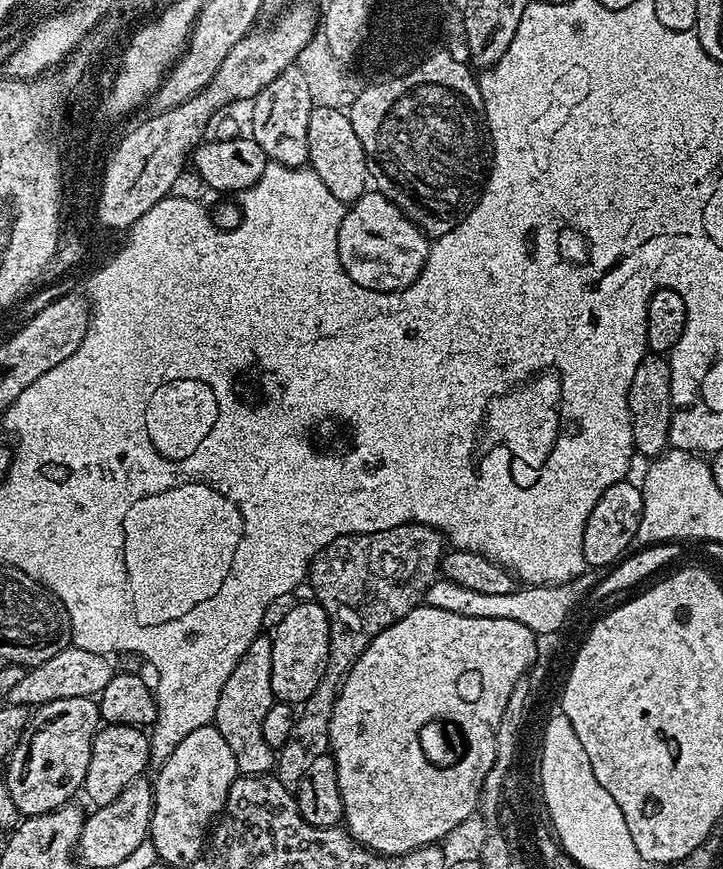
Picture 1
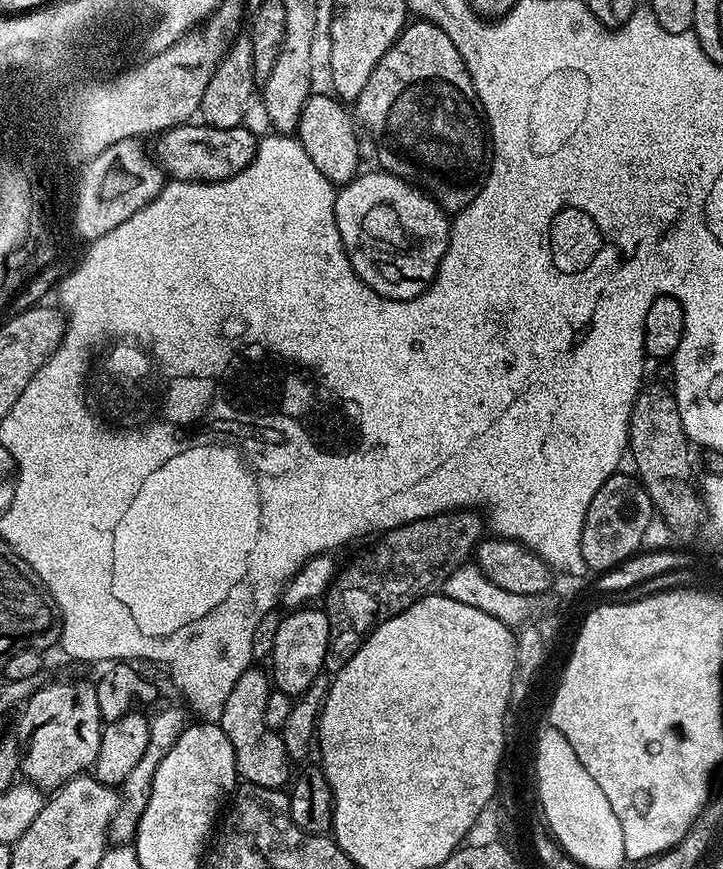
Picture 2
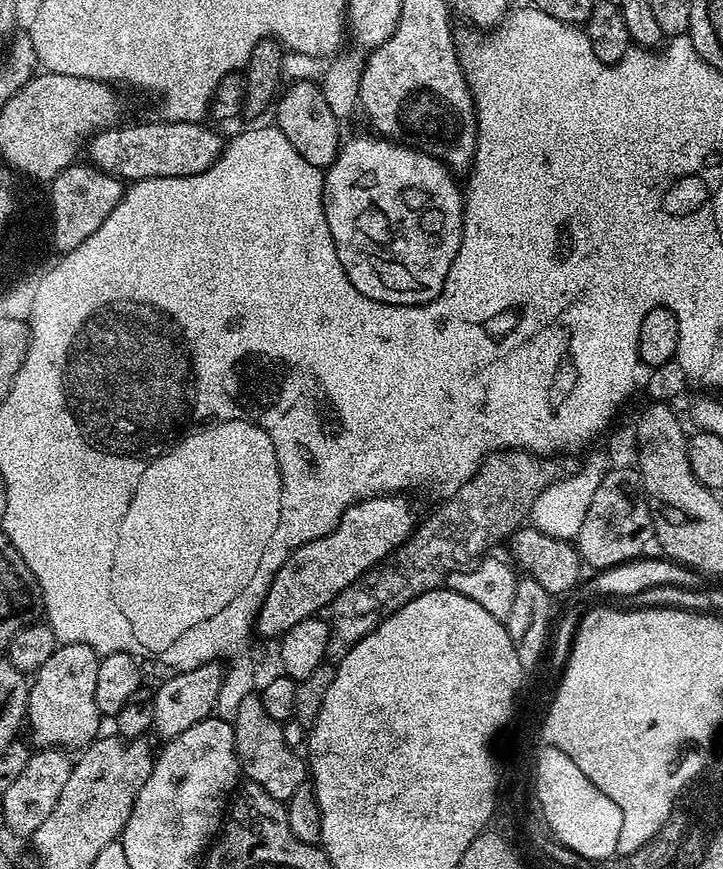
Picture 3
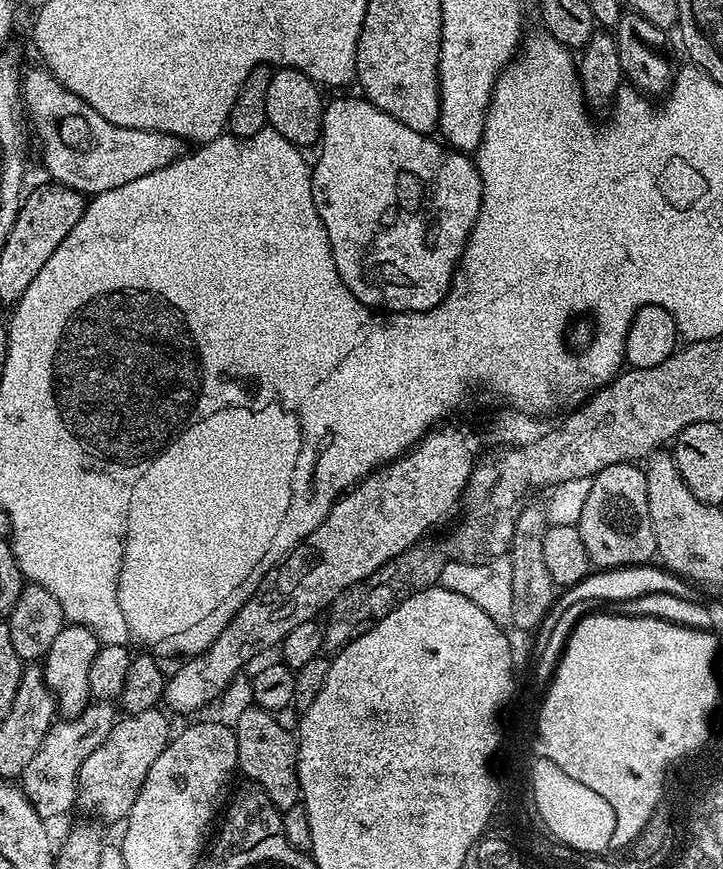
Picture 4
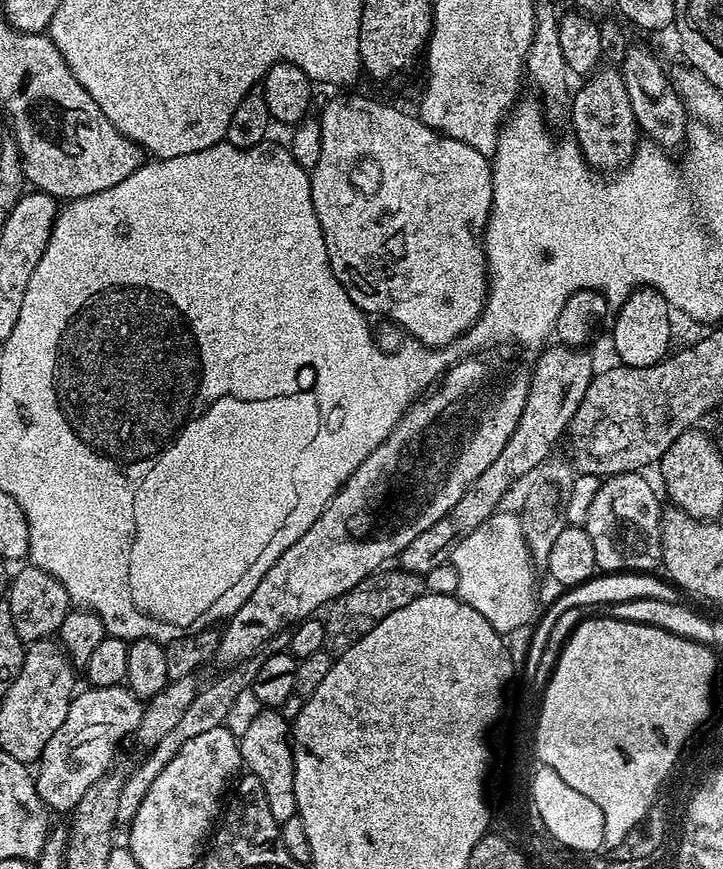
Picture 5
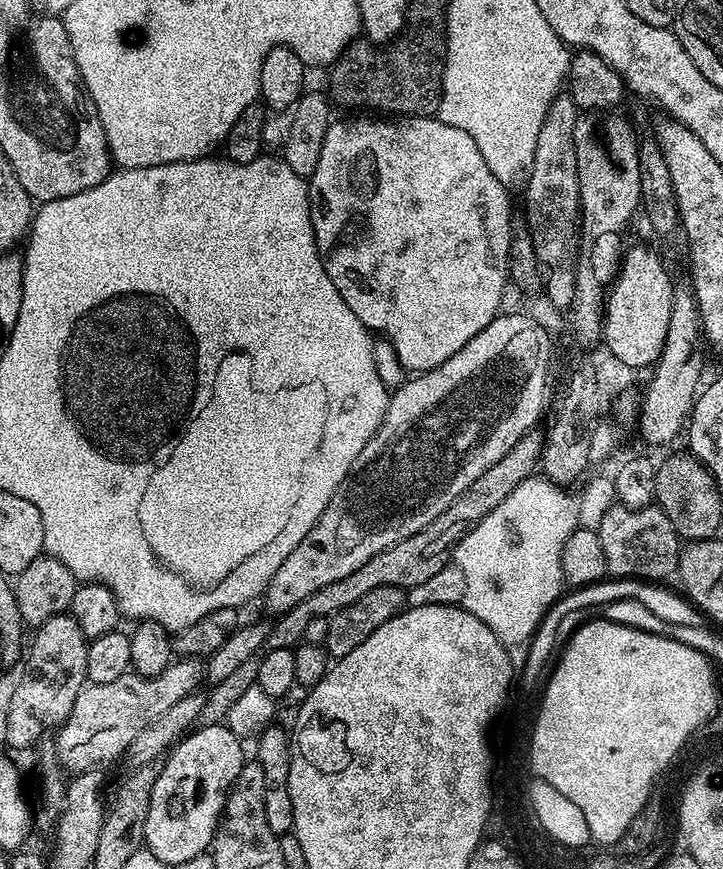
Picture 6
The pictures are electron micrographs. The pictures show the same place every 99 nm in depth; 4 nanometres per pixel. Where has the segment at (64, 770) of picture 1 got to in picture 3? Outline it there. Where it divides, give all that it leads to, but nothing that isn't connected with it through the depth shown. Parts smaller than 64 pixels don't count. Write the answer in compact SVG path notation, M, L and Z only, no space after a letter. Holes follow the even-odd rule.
M60 644L31 677L26 724L32 727L33 745L41 749L83 750L97 739L102 717L94 702L94 682L100 661L90 646Z

